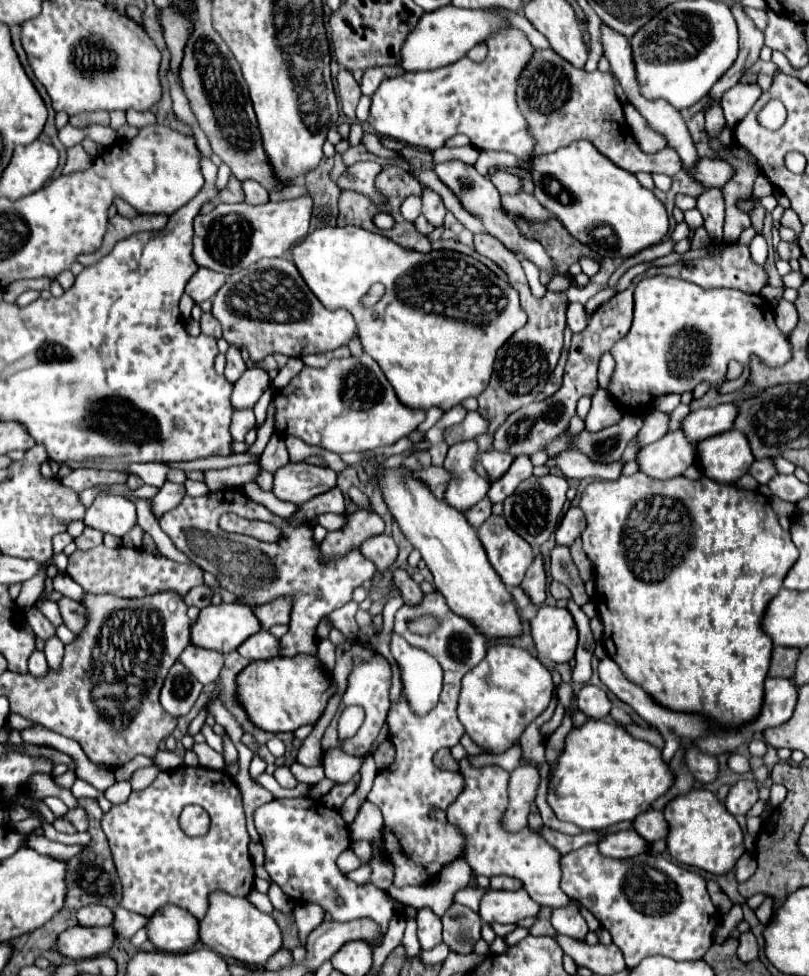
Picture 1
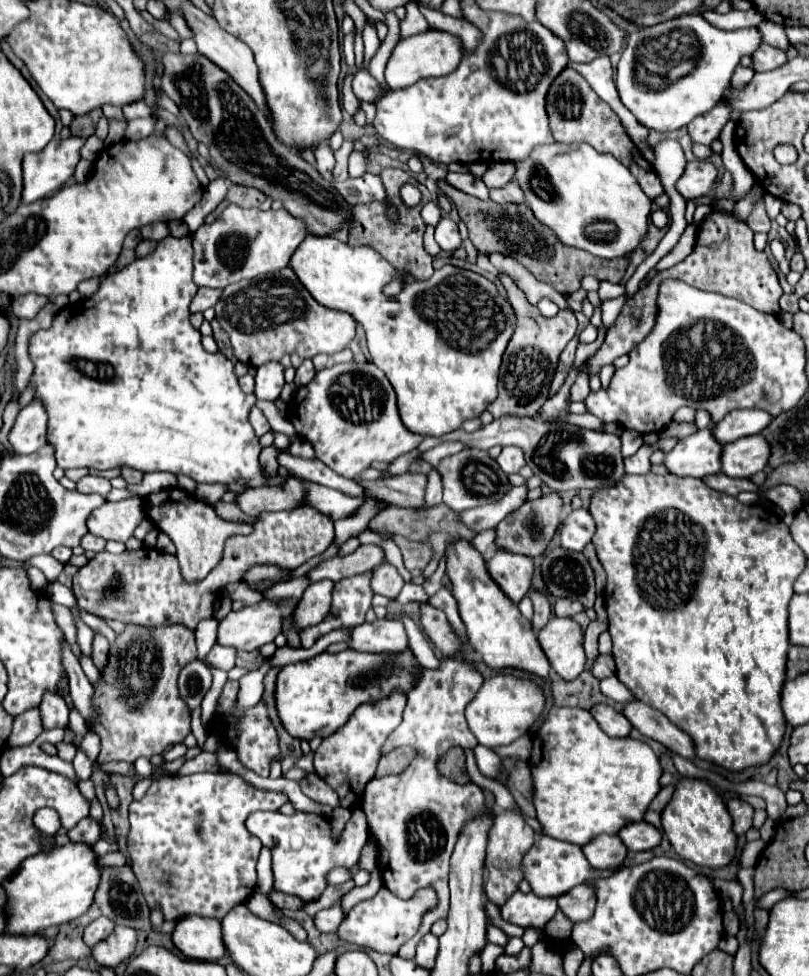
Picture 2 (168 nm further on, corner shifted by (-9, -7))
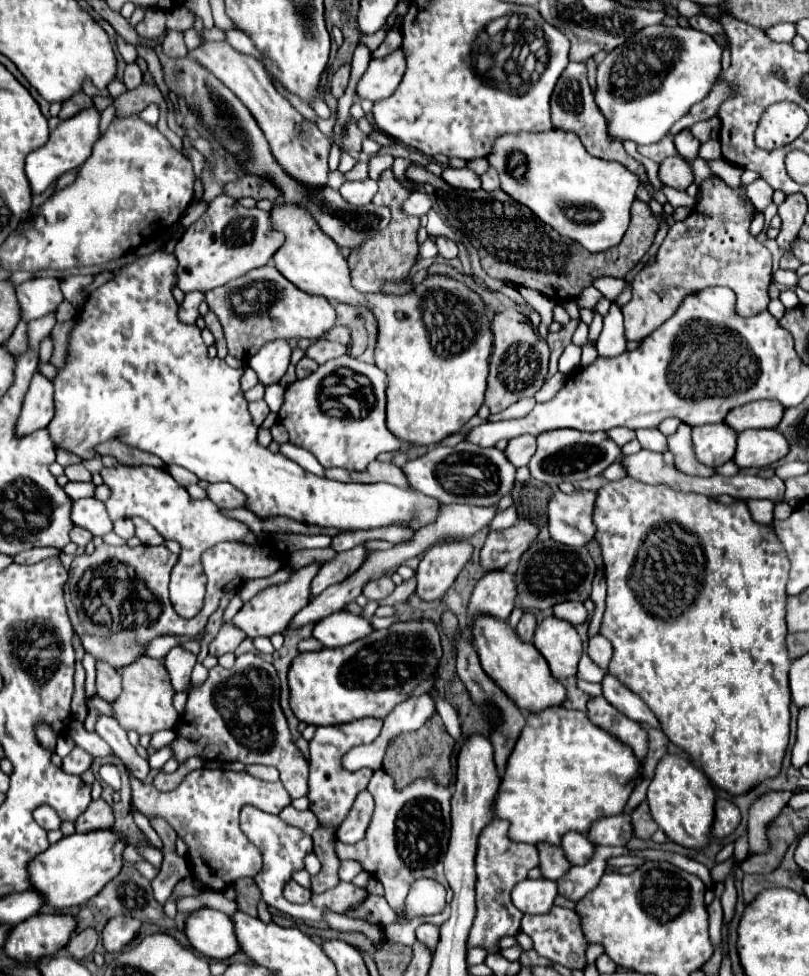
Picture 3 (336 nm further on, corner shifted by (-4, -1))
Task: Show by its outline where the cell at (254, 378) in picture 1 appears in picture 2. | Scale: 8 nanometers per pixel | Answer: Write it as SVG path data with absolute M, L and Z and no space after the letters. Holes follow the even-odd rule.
M266 363L256 369L254 395L258 401L274 401L284 387L284 367L280 363Z

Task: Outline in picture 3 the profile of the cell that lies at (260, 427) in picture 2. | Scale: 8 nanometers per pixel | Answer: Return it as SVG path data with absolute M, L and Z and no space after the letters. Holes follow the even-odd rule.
M261 399L261 401L255 401L255 403L249 403L249 413L251 413L251 417L253 417L253 423L259 427L259 425L265 421L265 417L269 415L269 407L267 407L267 403Z

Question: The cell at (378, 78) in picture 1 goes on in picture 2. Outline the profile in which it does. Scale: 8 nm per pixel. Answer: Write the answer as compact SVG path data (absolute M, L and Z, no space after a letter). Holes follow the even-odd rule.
M360 69L356 75L354 75L354 81L352 81L352 89L356 93L356 97L360 101L370 101L370 103L376 103L380 97L382 97L382 87L380 83L364 69Z

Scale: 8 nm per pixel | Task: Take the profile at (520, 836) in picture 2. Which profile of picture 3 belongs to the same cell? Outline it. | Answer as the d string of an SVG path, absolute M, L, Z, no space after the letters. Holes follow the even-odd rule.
M493 819L479 835L477 841L477 857L475 857L475 891L477 891L477 917L473 921L473 927L467 937L467 949L479 947L487 953L499 953L501 945L499 941L507 935L515 937L521 931L521 917L523 913L515 909L511 903L511 889L527 879L529 869L539 865L539 851L533 845L515 843L507 839L509 823L501 819Z

